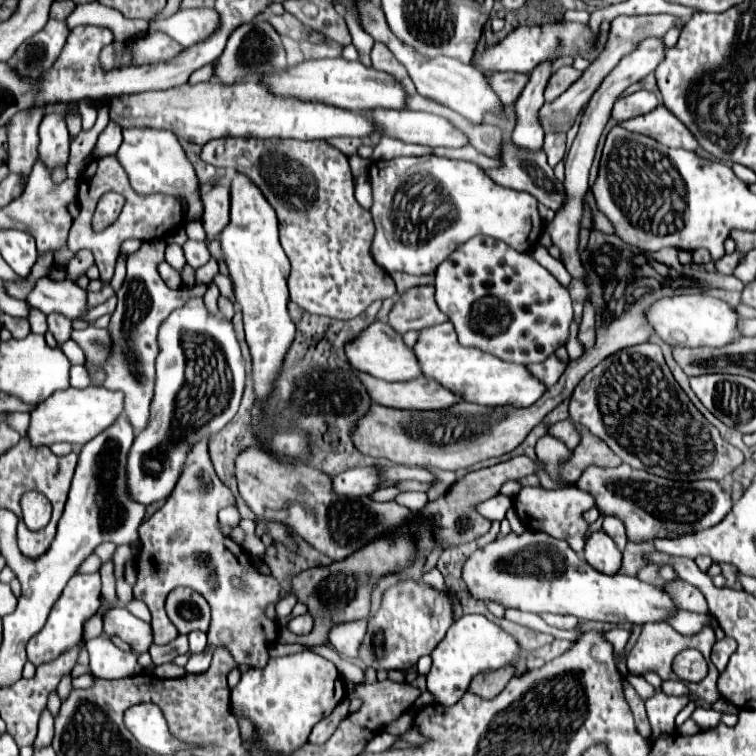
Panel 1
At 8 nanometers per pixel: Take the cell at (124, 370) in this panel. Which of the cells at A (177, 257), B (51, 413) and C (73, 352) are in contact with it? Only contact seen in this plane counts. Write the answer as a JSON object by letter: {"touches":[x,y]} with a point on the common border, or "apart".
{"A":{"touches":[164,251]},"B":{"touches":[118,391]},"C":"apart"}

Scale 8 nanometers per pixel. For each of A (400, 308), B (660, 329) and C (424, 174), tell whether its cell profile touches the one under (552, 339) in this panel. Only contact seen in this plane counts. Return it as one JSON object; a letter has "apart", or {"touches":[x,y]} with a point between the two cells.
{"A":{"touches":[437,303]},"B":"apart","C":{"touches":[486,235]}}

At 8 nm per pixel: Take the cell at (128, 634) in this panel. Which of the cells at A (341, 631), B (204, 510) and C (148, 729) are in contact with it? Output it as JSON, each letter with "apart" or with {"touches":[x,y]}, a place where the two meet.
{"A":"apart","B":{"touches":[152,632]},"C":"apart"}

